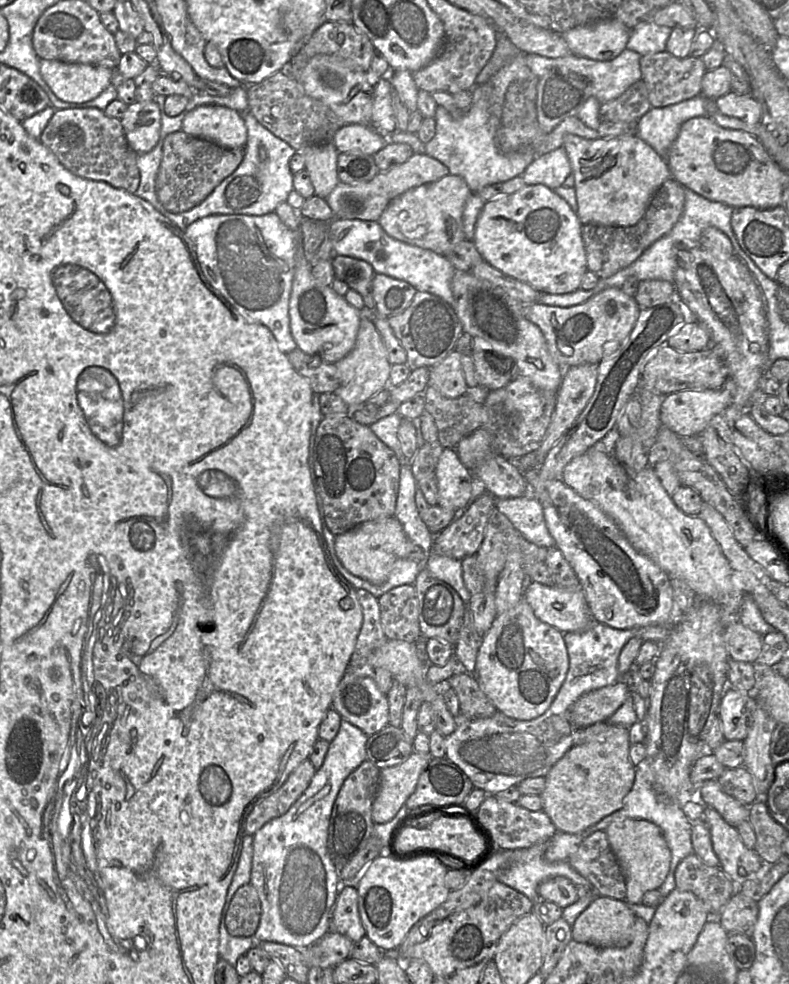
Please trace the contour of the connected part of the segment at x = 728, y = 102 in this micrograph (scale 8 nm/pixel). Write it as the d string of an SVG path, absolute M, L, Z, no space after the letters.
M730 91L714 101L717 109L725 116L740 119L749 125L761 122L761 105L751 95L739 95Z

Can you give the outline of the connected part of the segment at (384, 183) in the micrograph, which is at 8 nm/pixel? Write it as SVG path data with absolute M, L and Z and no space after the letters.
M425 153L413 154L406 162L388 171L379 172L366 183L345 184L339 181L325 200L335 218L378 221L394 198L413 187L435 182L448 174L448 168L435 158Z

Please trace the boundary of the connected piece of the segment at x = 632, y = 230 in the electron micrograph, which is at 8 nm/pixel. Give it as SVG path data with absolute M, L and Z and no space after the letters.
M673 178L667 179L654 194L643 218L634 226L582 225L582 239L588 270L599 279L609 278L633 264L654 242L668 234L682 216L684 188Z

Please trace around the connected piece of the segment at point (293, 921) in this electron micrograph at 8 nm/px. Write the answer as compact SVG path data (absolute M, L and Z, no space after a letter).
M342 718L336 737L330 742L323 765L314 774L308 788L284 815L268 821L253 835L250 884L256 888L260 898L260 923L252 937L234 937L227 931L229 949L220 951L218 944L218 958L222 958L235 966L240 956L245 955L256 942L263 941L305 949L332 930L331 914L342 882L338 875L339 870L330 858L327 847L330 817L344 781L362 762L367 760L366 743L368 737L359 727Z

